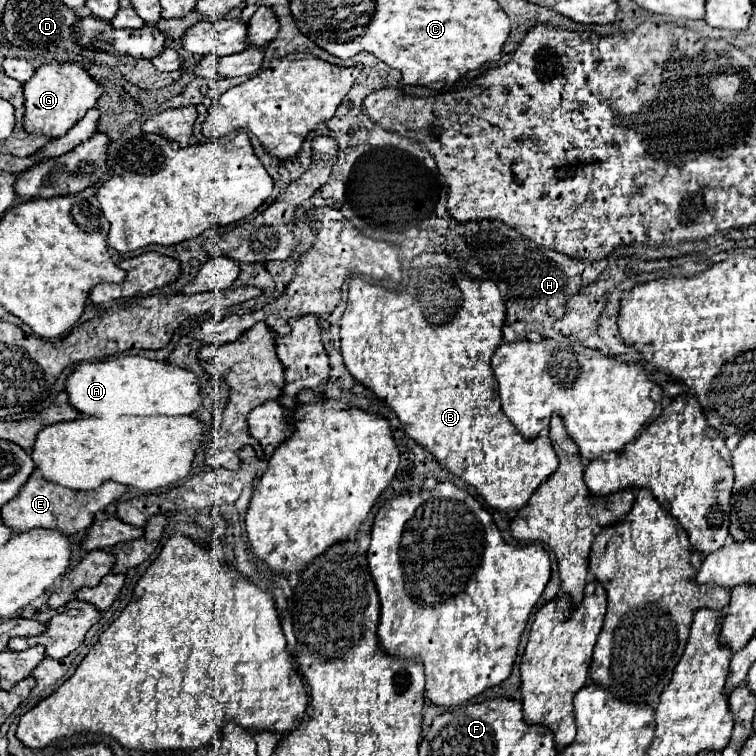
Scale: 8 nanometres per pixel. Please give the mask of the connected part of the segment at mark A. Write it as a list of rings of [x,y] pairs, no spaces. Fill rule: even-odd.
[[[120,354],[104,362],[82,362],[66,380],[70,404],[82,414],[138,414],[138,416],[184,416],[194,414],[202,402],[202,386],[194,372],[142,356]]]

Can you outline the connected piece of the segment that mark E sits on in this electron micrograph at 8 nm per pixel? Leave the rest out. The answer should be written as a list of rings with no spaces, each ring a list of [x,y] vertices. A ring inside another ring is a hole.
[[[34,470],[24,488],[20,490],[20,494],[2,508],[2,518],[8,526],[12,526],[14,532],[26,532],[32,528],[60,528],[62,532],[74,536],[76,532],[86,530],[92,524],[96,512],[104,510],[124,492],[126,486],[116,484],[112,480],[104,482],[100,488],[92,492],[76,492],[60,484],[52,484],[50,480],[44,480],[44,476],[40,476],[40,470]]]

